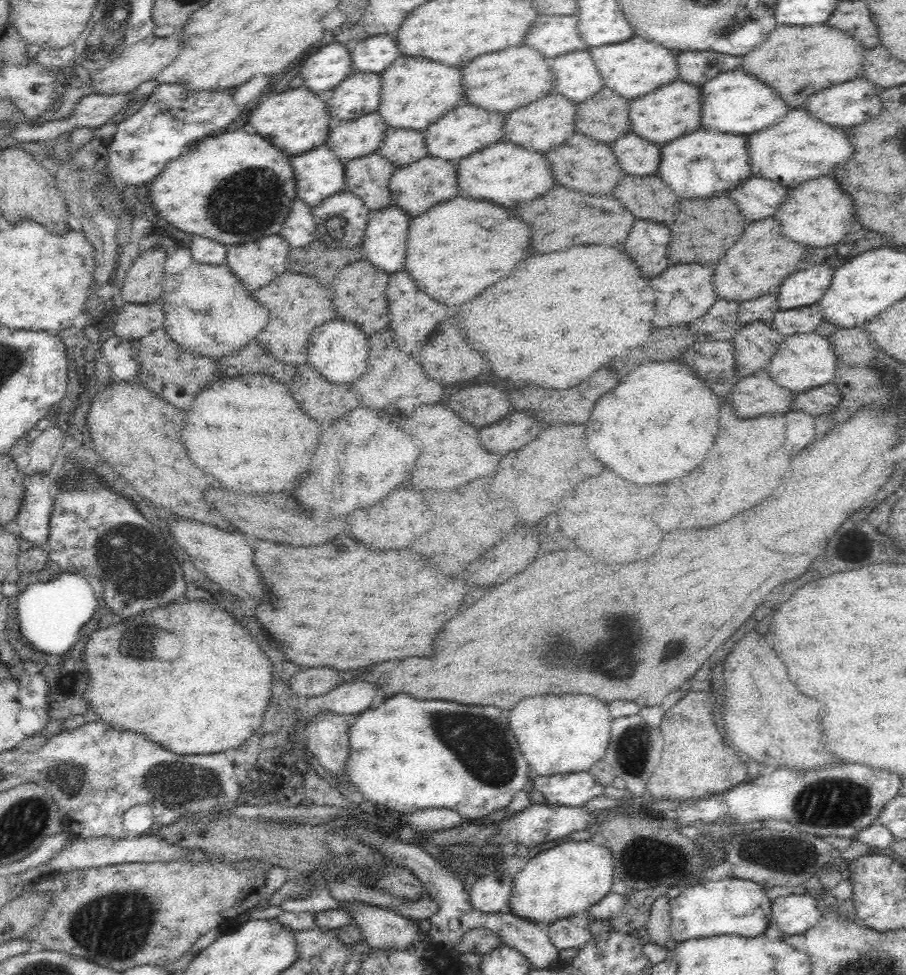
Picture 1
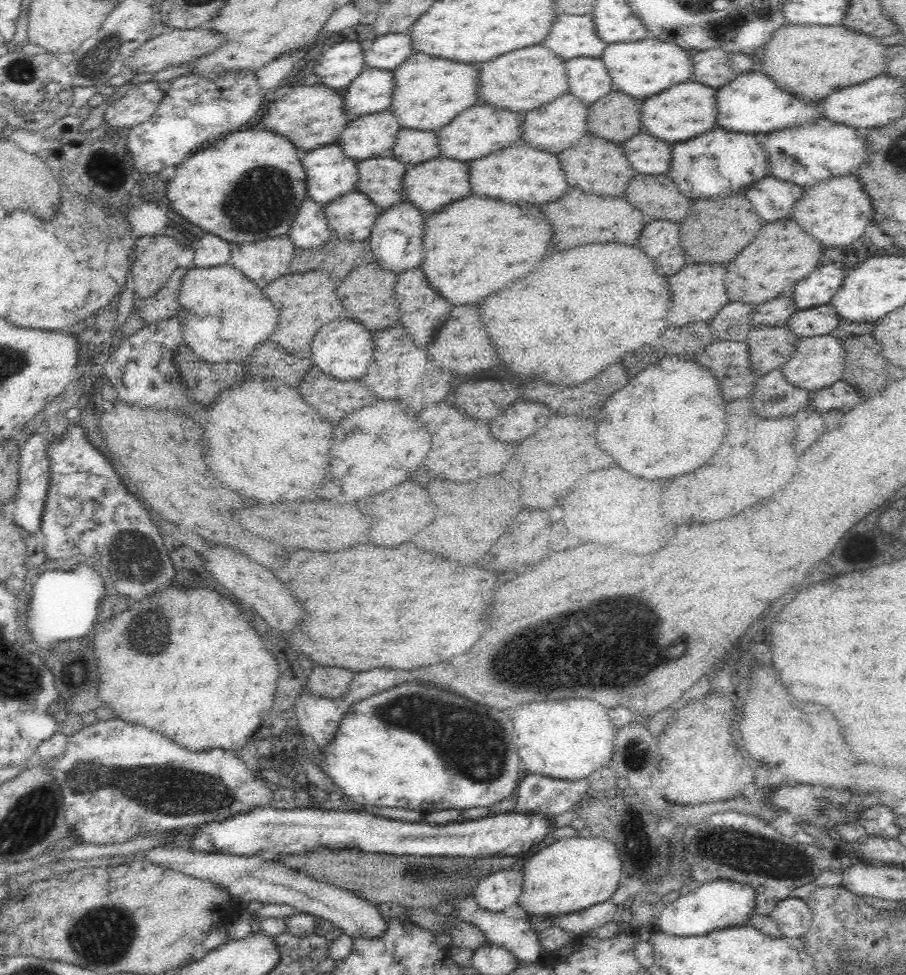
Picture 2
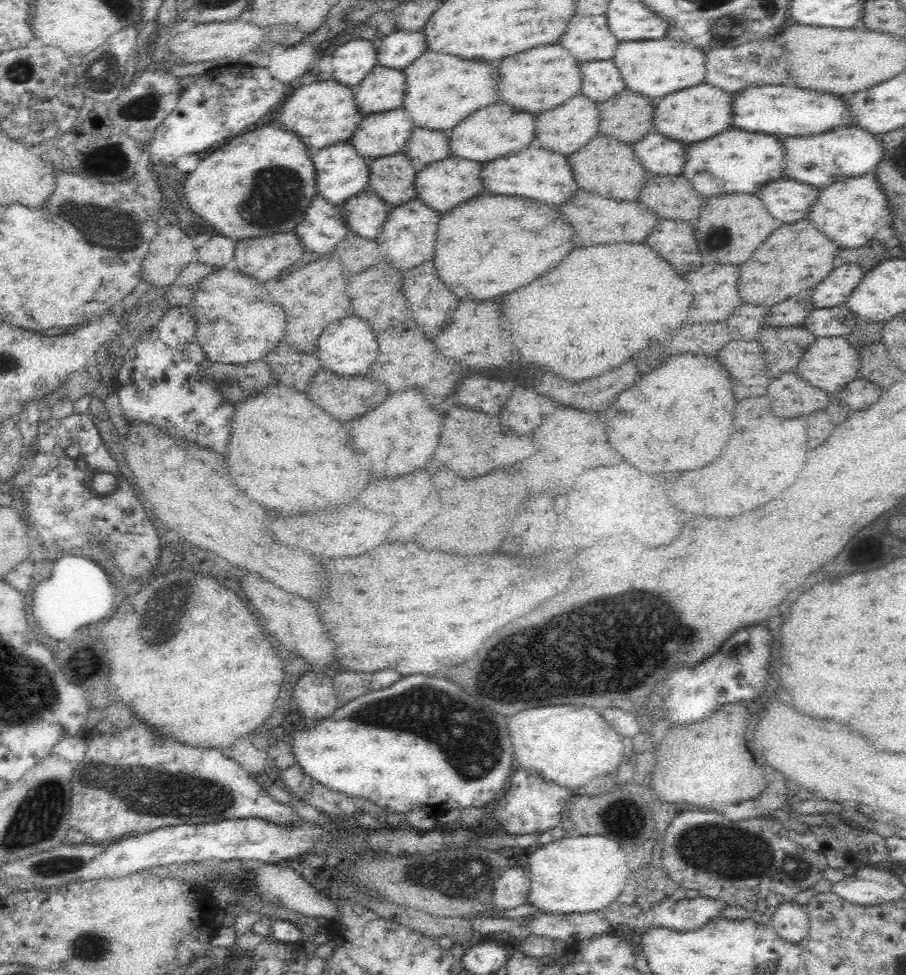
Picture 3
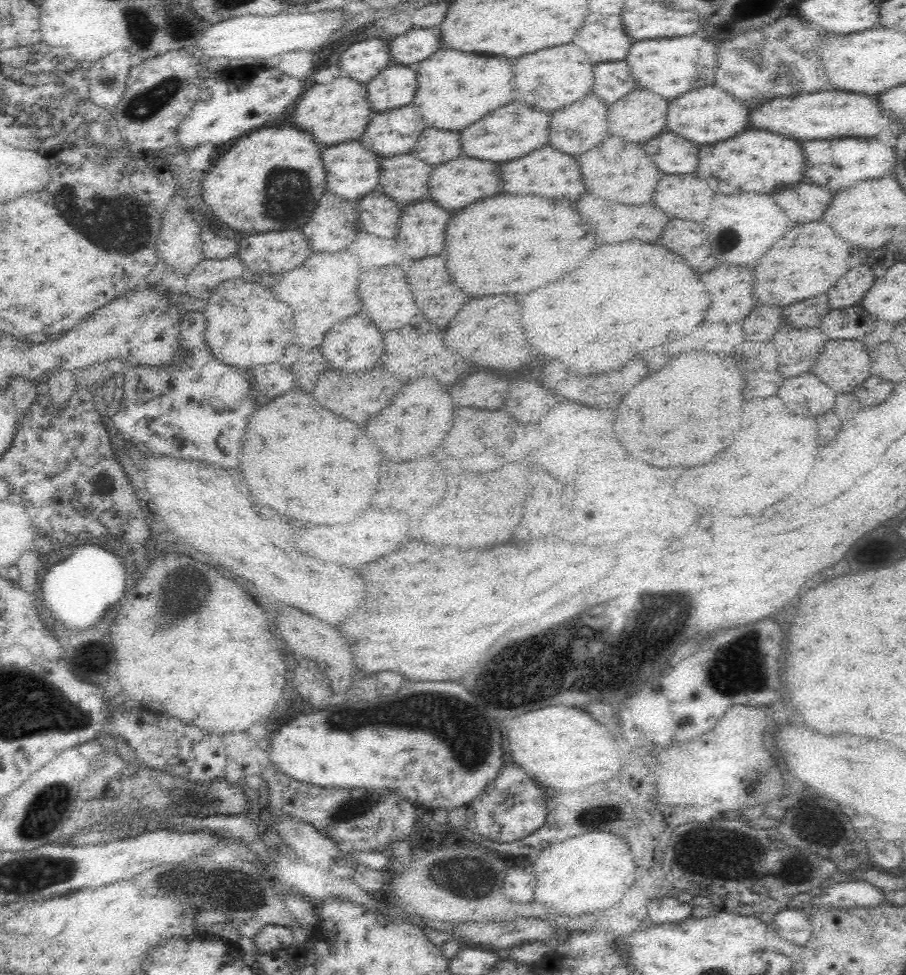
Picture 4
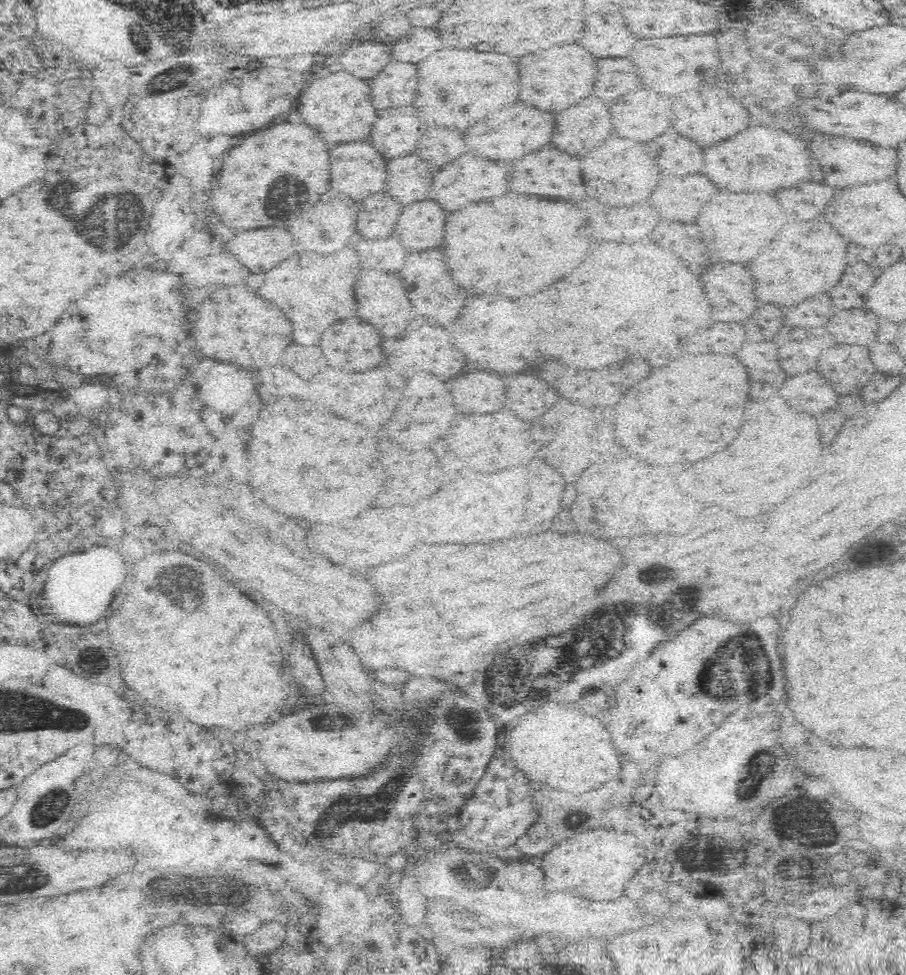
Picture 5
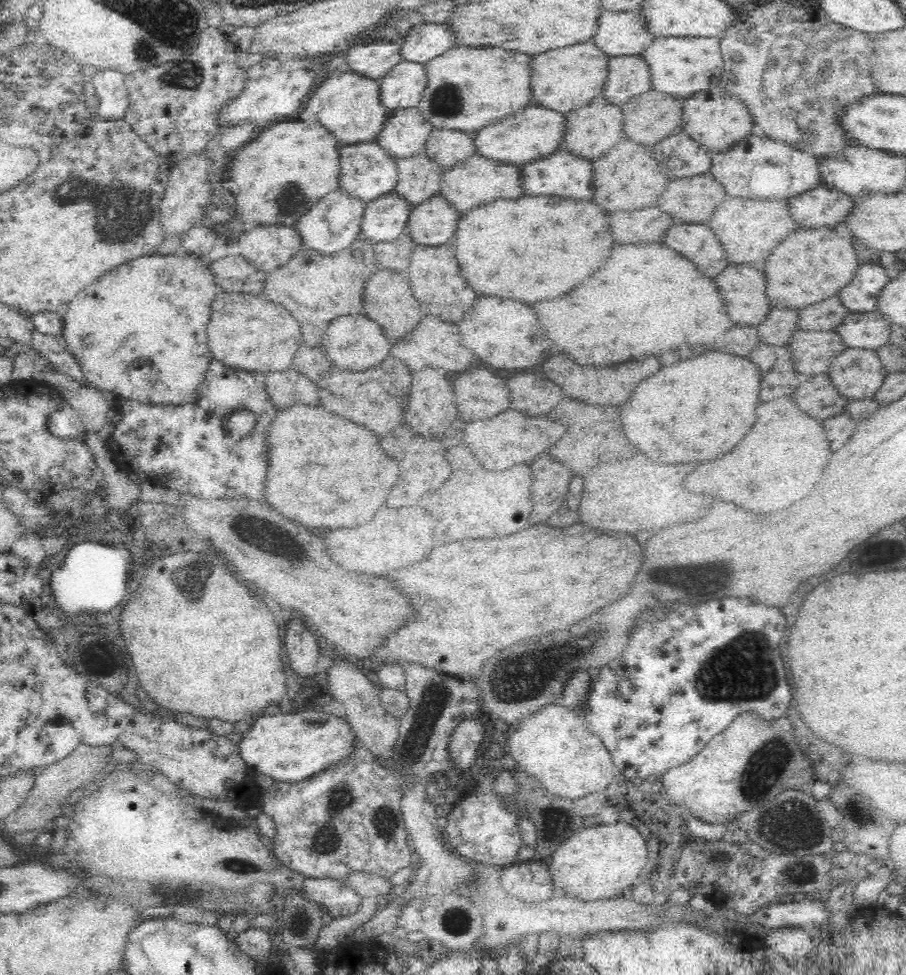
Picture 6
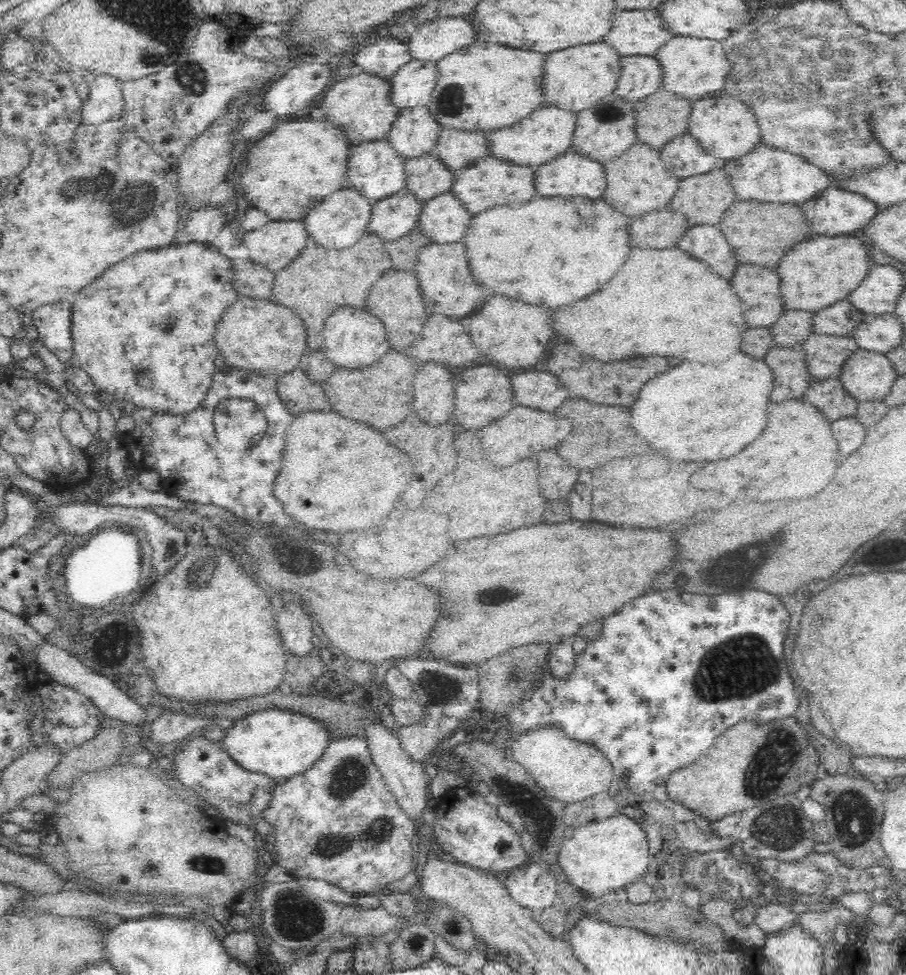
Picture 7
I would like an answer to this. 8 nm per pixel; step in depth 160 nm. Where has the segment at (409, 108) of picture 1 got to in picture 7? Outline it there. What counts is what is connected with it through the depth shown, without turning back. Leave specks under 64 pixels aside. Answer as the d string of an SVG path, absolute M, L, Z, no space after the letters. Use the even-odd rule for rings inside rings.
M474 42L444 56L436 64L438 80L427 107L442 127L494 130L514 124L542 106L542 54Z

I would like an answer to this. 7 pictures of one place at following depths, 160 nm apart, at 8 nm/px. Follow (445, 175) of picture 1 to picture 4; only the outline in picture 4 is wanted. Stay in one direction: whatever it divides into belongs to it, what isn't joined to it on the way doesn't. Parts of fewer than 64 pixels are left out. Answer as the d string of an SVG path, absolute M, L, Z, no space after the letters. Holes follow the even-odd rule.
M457 156L455 159L435 165L433 168L434 170L432 171L429 186L432 196L429 195L429 198L438 206L442 206L444 210L460 210L460 208L464 208L466 204L476 202L478 198L494 196L494 194L502 192L498 168L496 168L496 164L492 164L492 162Z

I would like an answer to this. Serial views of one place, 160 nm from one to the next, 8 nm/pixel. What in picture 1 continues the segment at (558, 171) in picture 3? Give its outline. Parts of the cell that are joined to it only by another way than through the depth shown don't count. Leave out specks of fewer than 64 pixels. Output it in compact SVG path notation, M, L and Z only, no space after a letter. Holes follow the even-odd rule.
M510 142L494 144L484 148L478 154L471 154L458 164L458 186L464 194L476 200L488 200L502 206L512 206L518 202L534 200L542 194L546 194L554 186L554 178L550 174L548 160L538 154L530 152L526 148L518 148Z

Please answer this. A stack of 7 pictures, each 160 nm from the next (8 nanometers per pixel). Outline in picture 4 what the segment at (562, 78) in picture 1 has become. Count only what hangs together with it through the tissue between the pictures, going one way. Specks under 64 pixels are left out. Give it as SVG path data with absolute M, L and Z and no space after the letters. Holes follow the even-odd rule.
M624 61L604 62L594 68L596 84L594 94L598 94L606 104L611 105L636 88L634 78L630 76L630 67Z

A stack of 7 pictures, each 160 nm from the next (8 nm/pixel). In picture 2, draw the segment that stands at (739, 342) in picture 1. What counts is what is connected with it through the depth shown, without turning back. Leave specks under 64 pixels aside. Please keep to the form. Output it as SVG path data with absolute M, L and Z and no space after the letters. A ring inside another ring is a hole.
M786 325L752 329L746 337L751 371L768 374L771 370L780 369L789 362L800 339L802 337L791 332Z

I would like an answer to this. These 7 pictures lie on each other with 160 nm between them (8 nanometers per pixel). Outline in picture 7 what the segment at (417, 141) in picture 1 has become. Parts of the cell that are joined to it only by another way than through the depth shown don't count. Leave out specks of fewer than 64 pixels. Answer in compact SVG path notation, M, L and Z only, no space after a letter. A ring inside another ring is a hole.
M441 127L433 153L452 172L474 164L474 160L486 157L487 146L482 132L464 132L455 128Z

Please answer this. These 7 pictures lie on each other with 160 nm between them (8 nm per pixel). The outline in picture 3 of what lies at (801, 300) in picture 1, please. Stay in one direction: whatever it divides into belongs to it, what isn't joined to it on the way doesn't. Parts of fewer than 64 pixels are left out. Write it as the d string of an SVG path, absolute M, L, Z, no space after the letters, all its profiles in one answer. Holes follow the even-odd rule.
M846 264L836 268L812 290L814 308L832 308L846 302L862 278L864 272L856 264Z

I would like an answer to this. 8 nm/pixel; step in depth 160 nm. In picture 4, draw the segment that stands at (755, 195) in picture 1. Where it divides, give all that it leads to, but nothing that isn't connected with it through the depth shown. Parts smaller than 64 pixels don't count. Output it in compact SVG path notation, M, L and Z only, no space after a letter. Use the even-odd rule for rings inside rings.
M804 180L806 184L796 184L792 188L784 188L778 194L772 194L772 198L778 202L778 206L788 214L790 220L818 220L822 212L828 208L832 192L828 187L818 186Z

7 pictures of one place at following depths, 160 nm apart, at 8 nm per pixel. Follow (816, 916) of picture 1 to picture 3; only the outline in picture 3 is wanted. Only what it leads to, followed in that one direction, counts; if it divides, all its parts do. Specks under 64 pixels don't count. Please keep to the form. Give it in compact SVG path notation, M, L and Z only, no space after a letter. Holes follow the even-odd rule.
M790 901L780 904L775 912L770 925L776 928L778 937L786 942L799 944L808 936L810 921L804 906Z

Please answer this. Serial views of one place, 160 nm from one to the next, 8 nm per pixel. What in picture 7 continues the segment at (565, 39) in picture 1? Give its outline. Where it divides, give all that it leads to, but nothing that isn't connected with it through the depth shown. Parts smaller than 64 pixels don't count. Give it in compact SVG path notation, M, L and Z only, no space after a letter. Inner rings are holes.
M657 10L612 11L612 28L604 36L620 57L652 56L670 34L662 28Z

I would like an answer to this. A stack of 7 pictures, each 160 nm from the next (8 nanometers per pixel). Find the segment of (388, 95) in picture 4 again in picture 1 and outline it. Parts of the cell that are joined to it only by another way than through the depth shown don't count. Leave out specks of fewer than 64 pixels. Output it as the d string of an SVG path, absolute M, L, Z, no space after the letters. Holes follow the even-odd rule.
M356 71L324 96L329 115L347 121L377 112L381 88L380 73Z

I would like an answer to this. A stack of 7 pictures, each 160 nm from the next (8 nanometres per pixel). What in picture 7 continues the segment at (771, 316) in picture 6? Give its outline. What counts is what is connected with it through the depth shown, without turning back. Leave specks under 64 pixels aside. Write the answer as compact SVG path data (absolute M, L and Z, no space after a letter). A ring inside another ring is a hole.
M786 310L780 320L776 320L770 328L773 340L778 347L800 348L803 340L811 332L811 322L813 314L802 312L802 310Z

